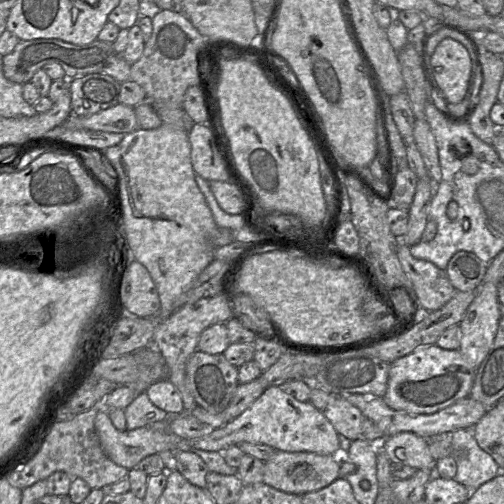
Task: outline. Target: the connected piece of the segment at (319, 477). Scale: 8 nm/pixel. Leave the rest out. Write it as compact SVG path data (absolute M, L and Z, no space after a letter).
M276 450L265 462L263 483L289 494L304 494L327 487L339 477L340 454L323 455L314 452Z

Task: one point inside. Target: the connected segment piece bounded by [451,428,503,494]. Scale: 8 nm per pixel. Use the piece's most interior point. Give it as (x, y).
(475, 467)

